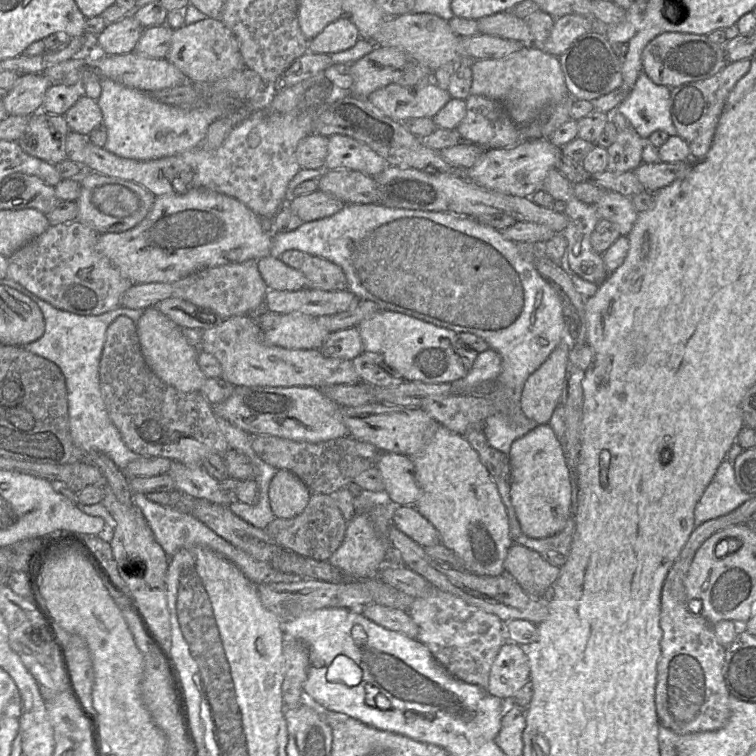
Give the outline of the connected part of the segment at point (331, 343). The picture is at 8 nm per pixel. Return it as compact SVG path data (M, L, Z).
M356 326L329 333L318 349L325 357L353 360L364 352Z

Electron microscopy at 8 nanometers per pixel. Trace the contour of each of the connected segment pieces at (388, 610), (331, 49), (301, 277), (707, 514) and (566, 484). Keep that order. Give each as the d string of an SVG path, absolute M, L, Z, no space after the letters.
M371 603L365 605L361 612L369 620L388 630L412 639L416 639L418 635L418 626L406 611Z
M342 16L309 40L308 52L333 54L344 51L352 48L359 38L355 24L347 16Z
M271 255L257 260L258 270L271 290L294 291L307 287L305 275Z
M723 460L696 504L695 526L734 511L752 497L737 483L733 463Z
M551 426L537 427L515 440L508 453L511 468L511 502L522 531L531 538L546 538L565 527L571 513L571 468L564 448Z

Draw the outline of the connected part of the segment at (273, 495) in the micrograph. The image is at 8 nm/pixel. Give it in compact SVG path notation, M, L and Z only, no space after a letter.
M278 469L269 486L269 502L275 518L291 519L304 511L312 493L295 474Z

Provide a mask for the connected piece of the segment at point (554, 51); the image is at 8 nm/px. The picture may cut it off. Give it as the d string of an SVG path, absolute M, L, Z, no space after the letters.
M567 14L567 15L564 15L562 17L559 17L559 18L555 19L555 22L554 22L554 25L553 25L553 28L552 28L552 31L551 31L549 37L541 44L541 46L536 46L534 44L533 44L533 46L541 47L541 49L543 49L545 52L547 52L551 55L554 55L556 57L559 57L566 51L566 49L578 37L580 37L581 35L583 35L585 33L591 32L594 29L595 29L595 20L593 18L588 17L588 16L583 16L583 15L580 15L580 14Z

